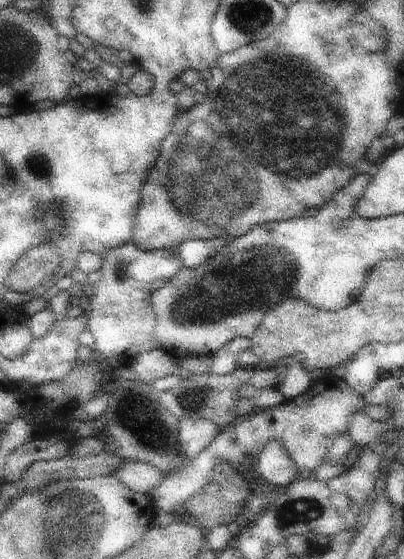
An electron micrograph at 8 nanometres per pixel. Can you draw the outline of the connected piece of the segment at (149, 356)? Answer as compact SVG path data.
M150 350L142 352L132 360L132 368L138 374L142 382L154 382L156 378L170 376L170 374L180 374L180 366L174 354L168 354L166 350Z

